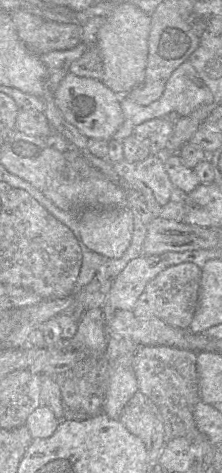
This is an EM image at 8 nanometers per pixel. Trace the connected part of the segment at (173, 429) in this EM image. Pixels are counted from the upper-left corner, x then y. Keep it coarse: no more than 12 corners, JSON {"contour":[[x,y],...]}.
{"contour":[[139,346],[139,391],[161,412],[166,442],[206,437],[197,353]]}

